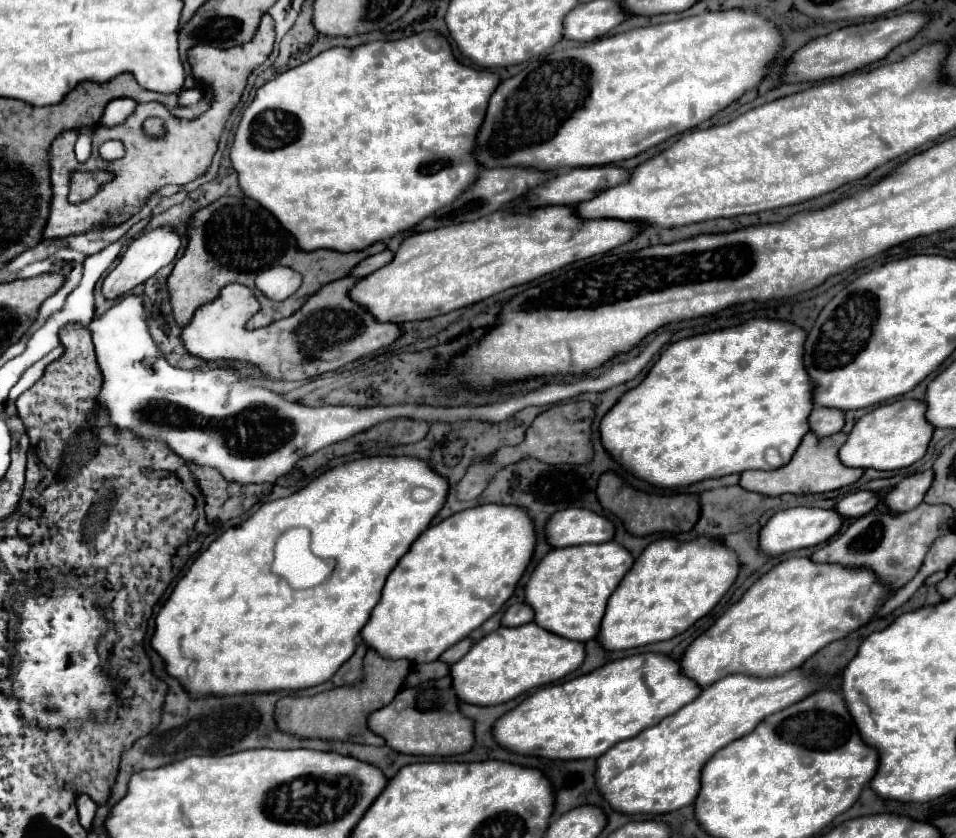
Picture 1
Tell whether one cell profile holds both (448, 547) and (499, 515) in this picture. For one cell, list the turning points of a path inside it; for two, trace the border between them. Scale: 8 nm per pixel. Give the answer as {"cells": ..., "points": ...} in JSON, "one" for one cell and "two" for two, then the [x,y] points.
{"cells":"one","points":[[467,556]]}

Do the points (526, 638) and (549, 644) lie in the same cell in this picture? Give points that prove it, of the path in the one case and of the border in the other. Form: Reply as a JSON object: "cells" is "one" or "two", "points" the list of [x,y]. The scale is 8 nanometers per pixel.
{"cells":"one","points":[[538,644]]}

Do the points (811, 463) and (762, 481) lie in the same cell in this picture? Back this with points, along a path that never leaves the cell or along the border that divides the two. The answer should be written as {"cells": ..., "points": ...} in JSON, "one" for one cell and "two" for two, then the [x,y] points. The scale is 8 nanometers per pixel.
{"cells":"one","points":[[787,486]]}

